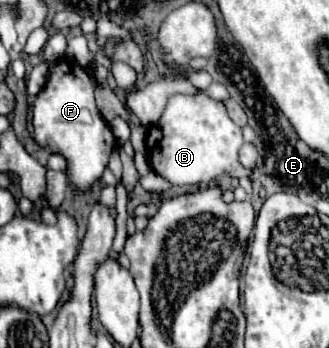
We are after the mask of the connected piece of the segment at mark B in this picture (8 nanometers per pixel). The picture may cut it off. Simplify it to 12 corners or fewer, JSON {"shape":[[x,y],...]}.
{"shape":[[204,91],[170,97],[148,129],[170,185],[252,175],[242,129]]}

